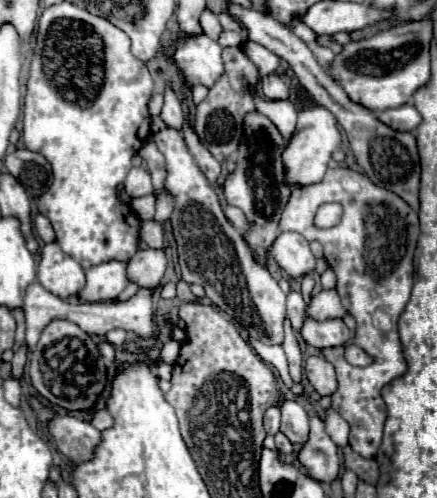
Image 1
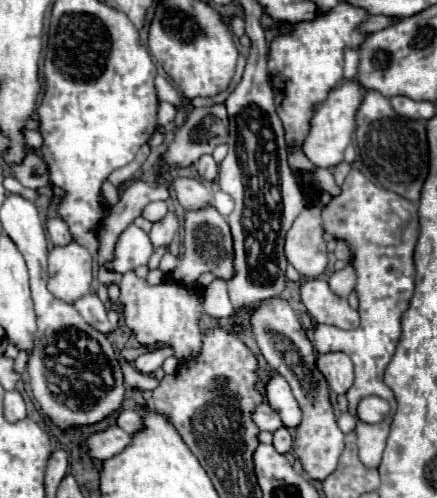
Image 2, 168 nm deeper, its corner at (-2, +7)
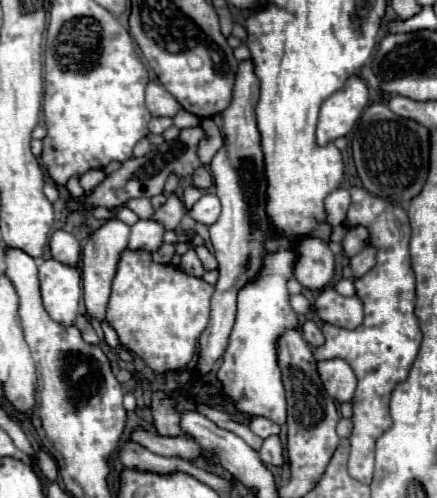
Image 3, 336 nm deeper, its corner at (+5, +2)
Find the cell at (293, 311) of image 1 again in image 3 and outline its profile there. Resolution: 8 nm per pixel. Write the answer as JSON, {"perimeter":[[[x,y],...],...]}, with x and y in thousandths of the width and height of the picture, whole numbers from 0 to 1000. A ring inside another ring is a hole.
{"perimeter":[[[707,643],[707,647],[698,647],[698,651],[689,655],[689,671],[693,671],[693,679],[698,679],[716,699],[725,699],[725,695],[735,695],[735,691],[744,687],[744,675],[739,675],[730,651],[716,647],[716,643]]]}

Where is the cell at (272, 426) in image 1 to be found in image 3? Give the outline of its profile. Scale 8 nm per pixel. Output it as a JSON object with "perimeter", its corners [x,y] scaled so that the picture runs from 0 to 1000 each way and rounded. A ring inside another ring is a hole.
{"perimeter":[[[574,839],[570,859],[593,876],[593,880],[616,880],[625,871],[638,871],[638,855],[611,839]]]}

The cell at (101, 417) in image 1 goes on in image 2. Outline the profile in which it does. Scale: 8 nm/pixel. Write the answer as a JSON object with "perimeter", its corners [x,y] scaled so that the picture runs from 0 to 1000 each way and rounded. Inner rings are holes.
{"perimeter":[[[275,825],[265,833],[265,853],[288,869],[307,869],[320,861],[320,829],[316,825]]]}

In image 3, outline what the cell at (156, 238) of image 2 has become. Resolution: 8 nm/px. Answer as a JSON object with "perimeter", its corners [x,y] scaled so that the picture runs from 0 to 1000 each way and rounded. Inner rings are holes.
{"perimeter":[[[396,386],[396,390],[387,390],[382,406],[355,426],[350,442],[368,446],[382,462],[396,462],[396,458],[405,458],[410,442],[414,442],[423,430],[428,430],[428,418],[423,418],[419,402]]]}

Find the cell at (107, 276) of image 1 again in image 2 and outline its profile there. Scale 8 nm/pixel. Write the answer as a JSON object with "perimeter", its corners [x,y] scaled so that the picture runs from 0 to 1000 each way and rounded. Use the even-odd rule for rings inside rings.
{"perimeter":[[[302,448],[284,468],[275,468],[275,484],[265,484],[265,516],[256,516],[247,540],[265,540],[265,548],[284,552],[334,532],[343,512],[348,488],[339,488],[339,472]]]}

